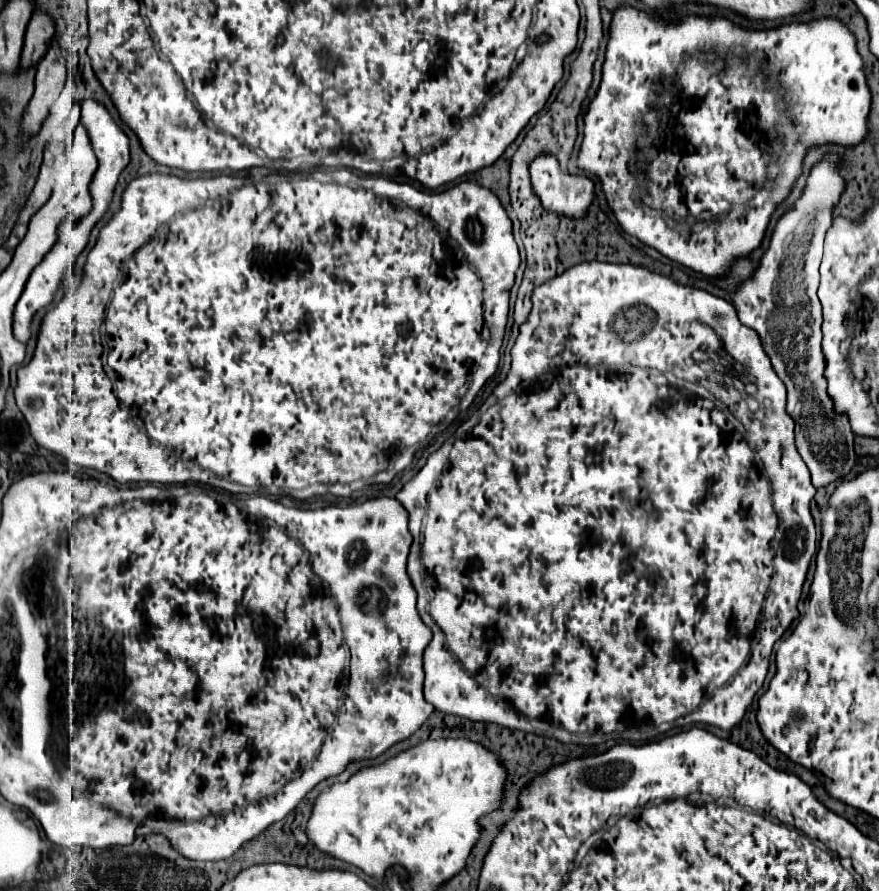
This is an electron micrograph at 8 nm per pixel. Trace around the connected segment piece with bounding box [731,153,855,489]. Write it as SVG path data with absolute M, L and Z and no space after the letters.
M827 153L815 163L801 197L777 219L769 249L763 253L757 269L749 279L741 281L731 295L739 321L757 331L775 373L787 387L787 413L795 421L797 449L811 471L815 489L821 489L839 477L847 477L855 465L849 421L845 415L833 411L833 403L825 391L825 361L821 355L823 319L821 303L817 299L823 237L833 225L833 209L847 187L847 181L841 175L845 167L847 161L839 153Z

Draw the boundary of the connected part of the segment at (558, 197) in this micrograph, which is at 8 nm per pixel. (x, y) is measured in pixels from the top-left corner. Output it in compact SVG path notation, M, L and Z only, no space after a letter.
M553 153L537 155L537 159L533 159L529 165L529 175L531 175L533 195L539 199L543 209L553 211L557 215L565 215L569 219L577 219L577 221L587 217L589 205L593 203L593 197L595 197L595 183L589 177L563 173L559 167L559 159Z

